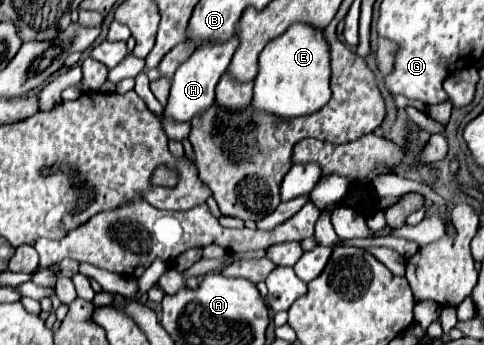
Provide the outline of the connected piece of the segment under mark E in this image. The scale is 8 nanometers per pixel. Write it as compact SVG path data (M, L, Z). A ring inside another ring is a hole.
M297 24L275 40L271 40L259 54L259 70L253 80L253 114L273 114L277 118L297 118L321 110L329 98L329 46L321 30Z

